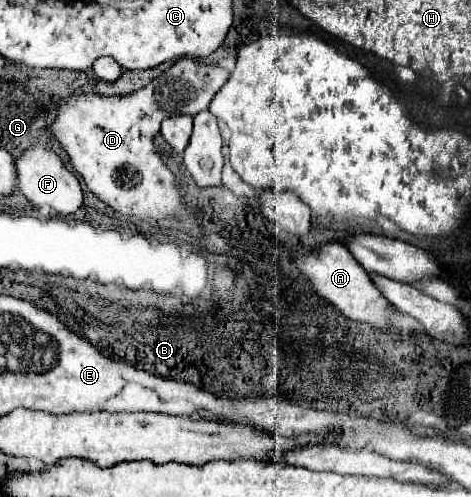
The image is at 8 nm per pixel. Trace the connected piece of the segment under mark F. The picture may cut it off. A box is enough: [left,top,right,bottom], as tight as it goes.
[16,146,82,216]

